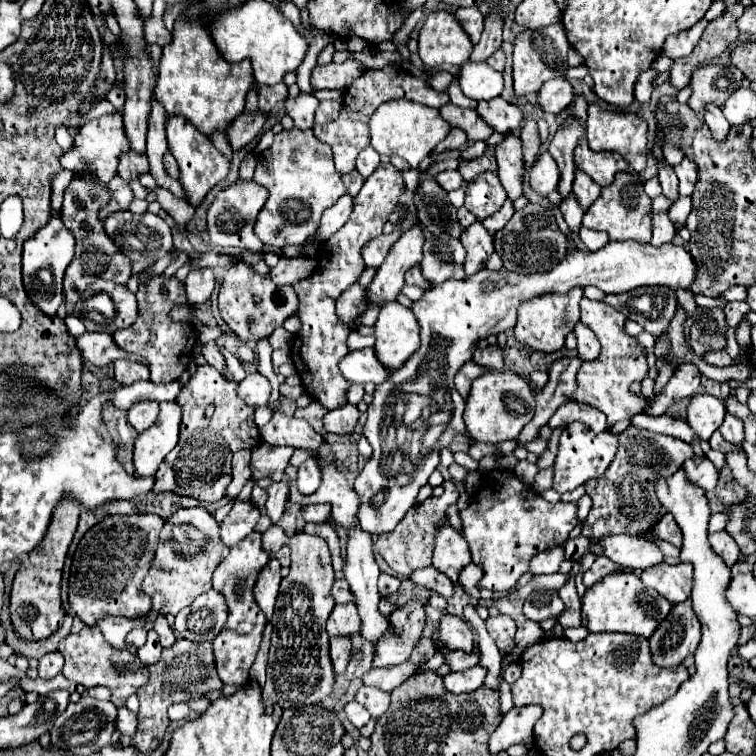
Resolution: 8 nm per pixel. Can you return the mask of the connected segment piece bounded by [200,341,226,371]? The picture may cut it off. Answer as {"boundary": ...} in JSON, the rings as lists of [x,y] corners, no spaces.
{"boundary":[[[210,341],[210,343],[204,343],[204,345],[200,345],[200,353],[204,355],[206,363],[208,363],[208,365],[212,365],[212,367],[216,367],[218,371],[226,367],[224,355],[220,353],[220,349],[218,349],[218,345],[216,345],[214,341]]]}

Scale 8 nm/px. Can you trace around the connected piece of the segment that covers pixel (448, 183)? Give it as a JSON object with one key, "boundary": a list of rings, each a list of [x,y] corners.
{"boundary":[[[442,171],[442,173],[436,175],[436,181],[440,183],[440,187],[442,187],[444,191],[458,189],[458,187],[462,187],[462,183],[464,183],[458,171]]]}

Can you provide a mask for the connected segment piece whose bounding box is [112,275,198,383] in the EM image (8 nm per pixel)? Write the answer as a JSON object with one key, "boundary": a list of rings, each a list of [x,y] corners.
{"boundary":[[[156,275],[152,277],[148,285],[140,285],[136,299],[138,299],[138,311],[140,311],[138,321],[130,329],[118,329],[118,333],[112,335],[114,343],[126,353],[138,353],[146,357],[150,361],[150,379],[154,383],[168,383],[168,381],[180,379],[180,375],[188,369],[192,361],[194,345],[198,341],[196,329],[192,325],[174,323],[168,317],[172,307],[180,303],[188,303],[184,285],[176,277],[164,279],[162,275]]]}

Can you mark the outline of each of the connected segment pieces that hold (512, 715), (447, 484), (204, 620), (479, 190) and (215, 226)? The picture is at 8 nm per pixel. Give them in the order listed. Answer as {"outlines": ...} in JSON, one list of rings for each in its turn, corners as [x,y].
{"outlines":[[[[528,705],[528,707],[520,707],[520,709],[514,707],[502,719],[498,729],[492,733],[490,745],[488,745],[490,753],[498,755],[516,743],[532,749],[534,747],[532,729],[534,729],[534,723],[538,721],[540,715],[542,715],[542,709],[536,705]]],[[[444,481],[444,495],[434,497],[432,501],[424,501],[422,507],[412,507],[410,513],[400,521],[400,525],[392,533],[384,533],[376,541],[376,551],[390,565],[390,569],[400,577],[410,577],[416,569],[432,565],[434,553],[434,535],[440,529],[440,521],[446,519],[446,509],[458,501],[458,491],[452,481]]],[[[214,589],[198,595],[188,609],[176,615],[174,629],[194,643],[212,641],[224,627],[228,617],[226,601]]],[[[482,173],[466,185],[466,209],[478,221],[494,215],[506,201],[506,191],[494,173]]],[[[234,181],[230,187],[220,191],[208,209],[208,231],[210,231],[210,241],[216,247],[246,247],[252,251],[262,251],[262,241],[258,241],[254,233],[254,221],[256,215],[260,213],[262,205],[266,203],[266,189],[258,185],[256,181]]]]}

